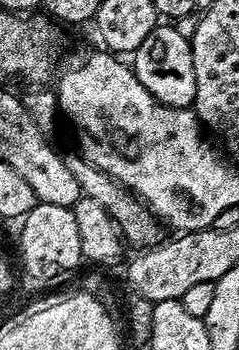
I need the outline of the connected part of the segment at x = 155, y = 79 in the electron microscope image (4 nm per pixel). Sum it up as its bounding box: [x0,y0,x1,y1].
[131,24,197,109]

